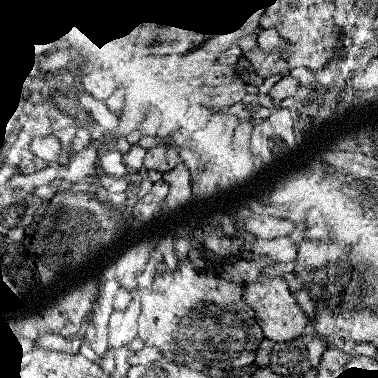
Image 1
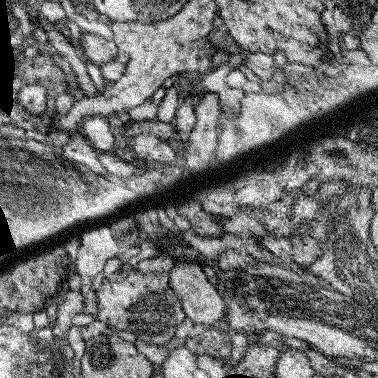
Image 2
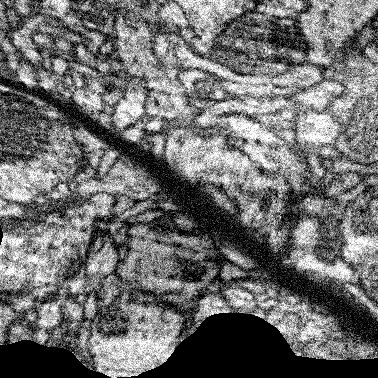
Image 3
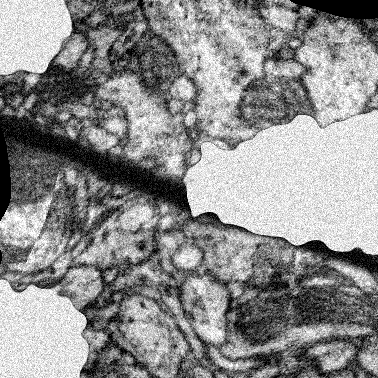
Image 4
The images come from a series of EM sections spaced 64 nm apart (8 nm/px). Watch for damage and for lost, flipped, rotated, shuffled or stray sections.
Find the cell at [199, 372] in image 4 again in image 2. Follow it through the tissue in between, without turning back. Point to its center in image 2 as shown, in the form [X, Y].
[210, 365]

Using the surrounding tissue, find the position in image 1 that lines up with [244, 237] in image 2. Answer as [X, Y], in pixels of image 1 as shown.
[324, 224]

